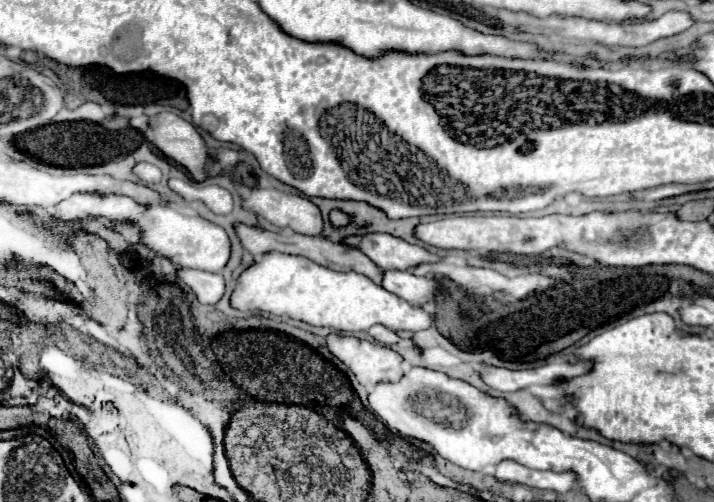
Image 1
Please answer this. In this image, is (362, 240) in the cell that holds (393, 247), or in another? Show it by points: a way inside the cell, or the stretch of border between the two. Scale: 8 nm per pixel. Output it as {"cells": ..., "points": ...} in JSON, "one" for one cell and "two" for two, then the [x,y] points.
{"cells":"one","points":[[375,253]]}

